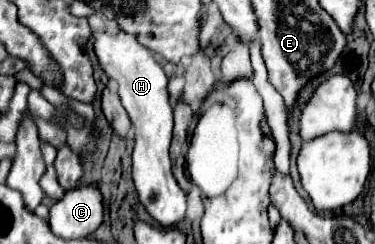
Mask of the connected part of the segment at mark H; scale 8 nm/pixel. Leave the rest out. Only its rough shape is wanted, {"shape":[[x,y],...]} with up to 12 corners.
{"shape":[[122,29],[94,53],[134,125],[132,179],[162,227],[186,219],[168,79]]}

